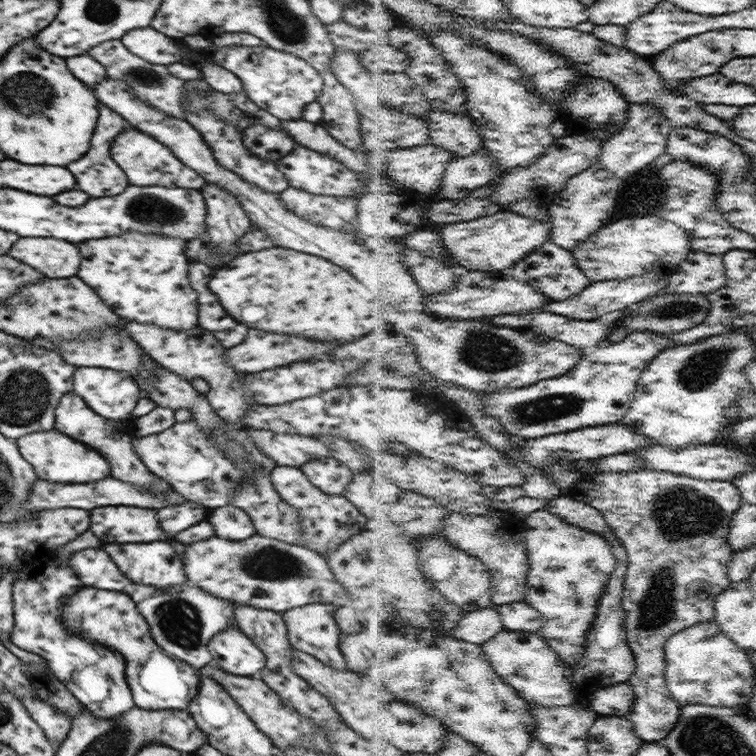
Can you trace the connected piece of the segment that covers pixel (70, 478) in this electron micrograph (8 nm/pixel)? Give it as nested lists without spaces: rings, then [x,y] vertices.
[[[54,428],[42,432],[31,432],[15,439],[15,443],[20,454],[24,456],[24,460],[28,460],[34,466],[40,480],[44,480],[44,474],[46,474],[46,480],[50,482],[82,484],[82,482],[104,480],[110,476],[110,464],[101,452],[96,452],[87,444]]]

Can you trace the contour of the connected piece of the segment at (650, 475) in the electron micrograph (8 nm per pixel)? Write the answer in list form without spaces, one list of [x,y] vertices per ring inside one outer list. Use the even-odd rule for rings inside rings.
[[[646,468],[634,472],[586,474],[569,496],[598,508],[627,546],[631,566],[627,574],[624,608],[629,641],[638,662],[638,669],[630,680],[637,700],[628,718],[634,722],[645,743],[662,744],[683,716],[683,707],[678,704],[667,681],[667,644],[679,632],[717,617],[717,600],[733,583],[730,572],[736,552],[730,541],[731,526],[736,513],[742,509],[743,492],[735,481],[704,480]]]

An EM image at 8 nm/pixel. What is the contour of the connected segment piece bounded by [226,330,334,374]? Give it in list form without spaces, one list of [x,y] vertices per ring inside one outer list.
[[[250,330],[242,344],[238,344],[234,348],[228,346],[226,361],[228,361],[228,365],[238,372],[253,374],[262,372],[262,370],[280,368],[280,366],[286,366],[286,364],[296,362],[296,360],[308,360],[308,358],[314,358],[314,356],[322,358],[332,348],[334,348],[334,344],[322,344],[322,342],[310,342],[310,340],[296,338],[296,336],[286,336],[286,334],[270,334],[270,332]]]

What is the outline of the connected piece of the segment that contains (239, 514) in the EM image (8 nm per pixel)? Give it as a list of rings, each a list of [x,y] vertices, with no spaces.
[[[234,506],[212,510],[208,522],[216,530],[215,535],[226,540],[244,540],[256,533],[250,516]]]

